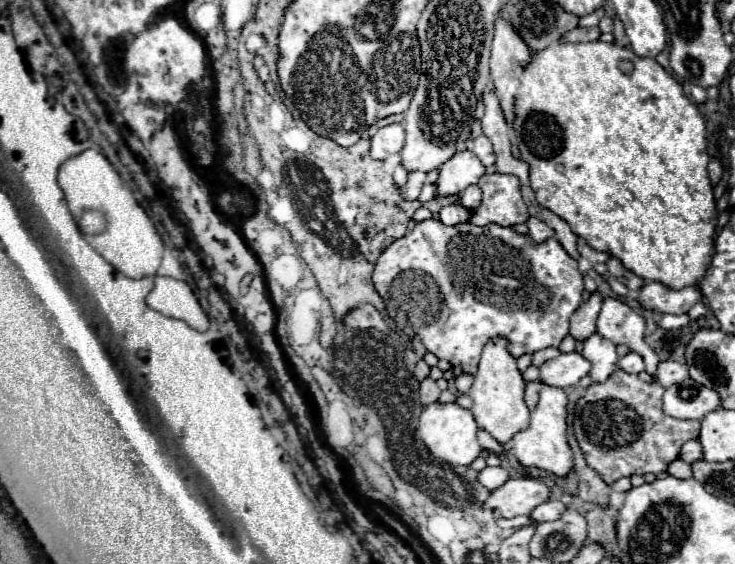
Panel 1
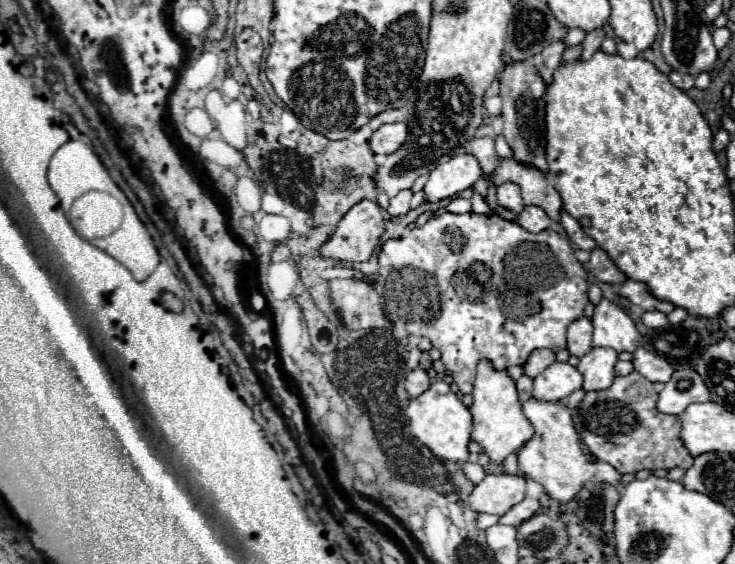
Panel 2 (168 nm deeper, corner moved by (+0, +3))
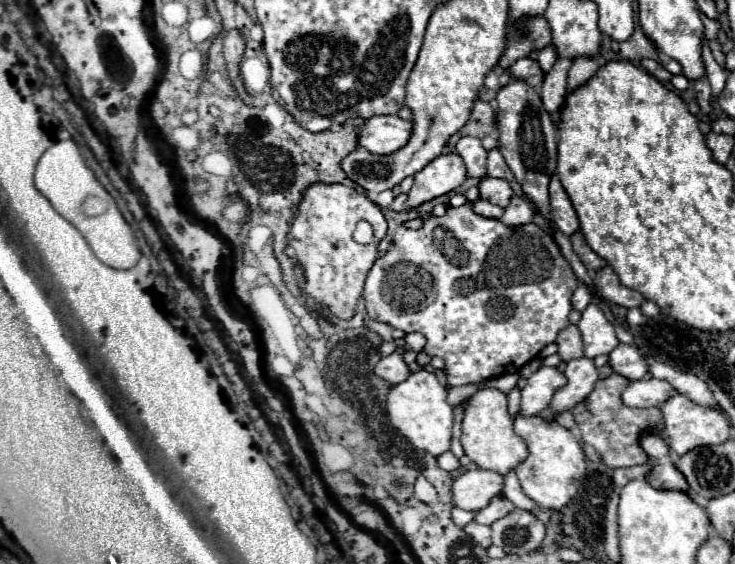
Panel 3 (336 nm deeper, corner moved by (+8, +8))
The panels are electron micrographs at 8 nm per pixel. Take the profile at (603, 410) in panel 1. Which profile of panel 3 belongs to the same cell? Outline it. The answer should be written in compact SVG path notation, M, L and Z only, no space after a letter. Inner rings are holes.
M612 373L608 379L602 379L596 383L594 391L572 409L572 415L576 419L576 425L582 433L582 439L586 443L592 443L596 447L596 453L600 455L602 463L608 465L610 469L616 467L630 467L630 465L640 465L646 463L648 457L646 453L640 449L638 439L644 431L650 429L660 429L664 431L662 425L662 413L658 407L650 407L650 409L630 409L626 405L622 405L620 395L626 389L628 379Z

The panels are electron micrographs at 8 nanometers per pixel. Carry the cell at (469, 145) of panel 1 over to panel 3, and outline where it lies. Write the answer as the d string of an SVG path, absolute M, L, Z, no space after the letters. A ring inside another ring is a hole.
M462 137L454 149L466 163L468 177L484 177L486 175L486 155L488 151L482 147L478 137Z

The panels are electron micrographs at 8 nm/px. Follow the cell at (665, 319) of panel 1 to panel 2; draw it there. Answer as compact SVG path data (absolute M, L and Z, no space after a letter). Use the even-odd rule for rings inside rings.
M654 310L654 312L644 312L642 322L644 322L648 328L664 328L664 326L670 324L668 316L666 316L664 312L656 312L656 310Z

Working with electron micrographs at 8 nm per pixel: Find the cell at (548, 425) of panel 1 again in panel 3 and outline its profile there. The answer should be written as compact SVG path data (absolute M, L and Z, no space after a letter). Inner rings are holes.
M540 415L514 419L514 431L524 439L528 447L528 459L516 467L518 481L524 493L542 509L560 511L570 503L580 487L580 479L586 473L586 457L578 439L558 423L548 423Z

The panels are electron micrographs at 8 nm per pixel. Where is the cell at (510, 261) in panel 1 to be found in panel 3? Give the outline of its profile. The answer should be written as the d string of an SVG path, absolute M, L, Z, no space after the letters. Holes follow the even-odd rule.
M468 201L462 207L450 207L444 217L428 217L424 221L424 227L418 229L418 231L404 229L394 239L392 247L382 257L378 257L374 261L374 265L372 265L370 273L368 273L366 285L364 285L364 301L366 301L366 311L368 311L370 319L388 323L388 325L392 325L396 329L402 329L404 333L410 333L410 331L422 333L426 337L424 351L430 357L442 357L444 359L444 363L446 363L446 377L448 377L450 385L468 385L468 383L470 385L478 385L478 383L490 379L490 377L500 377L500 375L506 375L506 373L520 373L520 369L526 363L530 363L534 357L538 357L538 353L548 343L554 343L558 333L566 325L570 325L570 321L568 321L568 313L572 311L570 297L572 297L576 287L578 287L578 279L576 279L574 271L570 269L568 261L560 253L560 247L556 245L556 241L546 233L546 229L542 225L526 223L526 225L520 225L520 227L508 227L508 225L504 225L498 219L488 219L488 217L476 215L470 209L470 201ZM452 235L456 237L456 241L462 247L452 247Z

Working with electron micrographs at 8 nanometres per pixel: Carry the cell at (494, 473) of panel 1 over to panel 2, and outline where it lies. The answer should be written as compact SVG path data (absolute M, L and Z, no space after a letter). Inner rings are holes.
M464 462L464 464L462 464L462 470L464 470L464 474L466 474L474 484L478 484L478 482L482 482L482 478L486 478L486 470L484 470L484 466L480 466L480 464Z

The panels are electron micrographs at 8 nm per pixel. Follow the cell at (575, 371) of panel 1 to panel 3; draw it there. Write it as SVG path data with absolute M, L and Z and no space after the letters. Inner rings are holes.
M540 367L532 377L528 377L522 389L520 413L526 417L540 415L552 401L556 389L566 383L566 377L556 367Z

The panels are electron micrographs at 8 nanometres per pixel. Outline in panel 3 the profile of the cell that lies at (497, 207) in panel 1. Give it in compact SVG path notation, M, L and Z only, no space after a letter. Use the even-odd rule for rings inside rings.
M484 177L482 183L478 185L480 189L480 199L490 201L498 207L506 207L512 197L512 187L506 179L496 179L496 177Z

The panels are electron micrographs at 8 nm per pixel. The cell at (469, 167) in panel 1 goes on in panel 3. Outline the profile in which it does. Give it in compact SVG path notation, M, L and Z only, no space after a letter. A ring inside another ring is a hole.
M456 153L438 155L422 171L414 175L414 185L408 193L404 207L412 209L430 199L446 195L452 189L460 187L464 179L466 179L466 165L460 155Z

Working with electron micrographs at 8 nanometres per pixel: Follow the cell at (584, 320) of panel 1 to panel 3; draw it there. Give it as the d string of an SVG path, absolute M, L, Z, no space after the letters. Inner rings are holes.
M568 325L566 329L562 329L558 333L556 345L558 345L558 355L560 355L560 359L564 363L566 361L572 361L572 359L578 359L578 357L584 357L582 335L578 333L578 327L576 325Z

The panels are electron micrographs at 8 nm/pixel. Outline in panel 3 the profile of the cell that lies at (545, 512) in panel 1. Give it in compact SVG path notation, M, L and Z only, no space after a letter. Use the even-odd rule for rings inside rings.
M498 495L498 497L494 497L484 509L480 509L480 511L476 513L474 521L480 523L480 525L492 525L496 519L506 517L512 509L514 509L514 503L512 503L510 499L506 499L504 495Z

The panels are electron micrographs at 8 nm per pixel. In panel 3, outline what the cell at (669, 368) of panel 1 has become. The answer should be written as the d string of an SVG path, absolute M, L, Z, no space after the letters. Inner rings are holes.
M620 343L610 355L608 355L608 365L612 367L614 373L626 377L628 381L642 379L648 373L648 363L646 355L640 347L636 345L626 345Z

